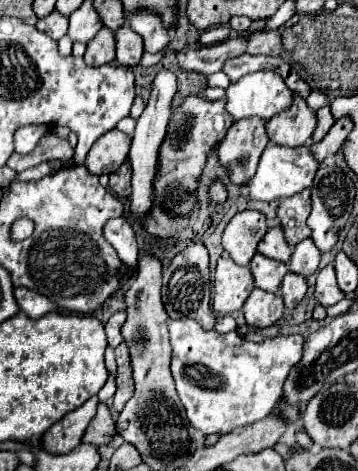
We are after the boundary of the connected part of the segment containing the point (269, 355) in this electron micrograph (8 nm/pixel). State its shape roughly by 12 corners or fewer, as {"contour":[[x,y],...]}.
{"contour":[[170,321],[172,377],[194,429],[228,435],[282,399],[302,335],[250,343]]}

